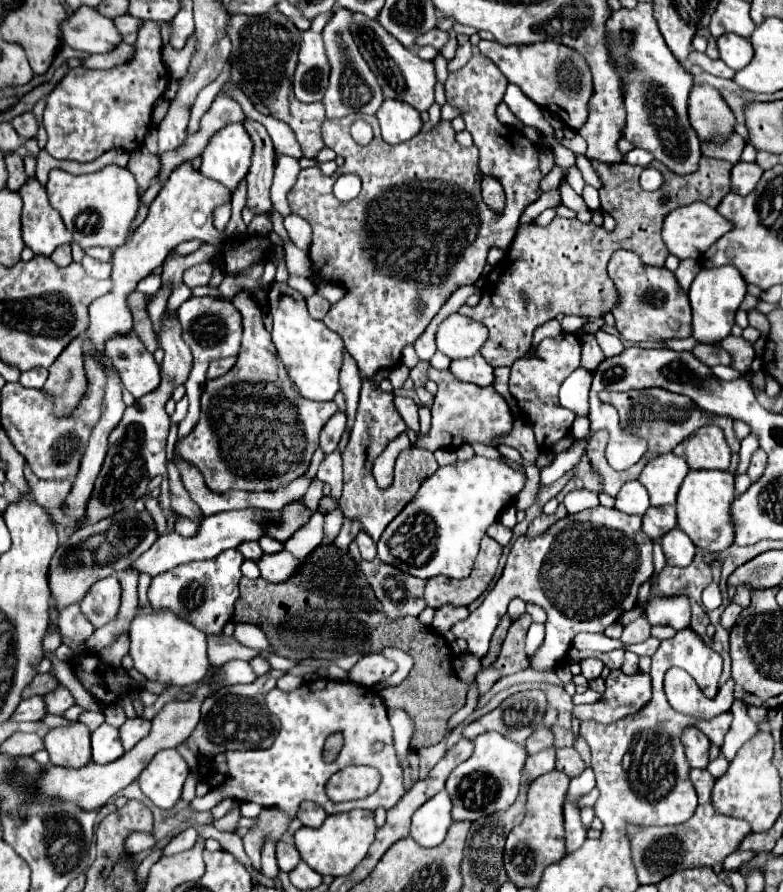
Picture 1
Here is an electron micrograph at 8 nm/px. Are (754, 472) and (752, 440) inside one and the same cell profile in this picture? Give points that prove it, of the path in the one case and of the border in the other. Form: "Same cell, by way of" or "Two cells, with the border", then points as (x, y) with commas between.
Two cells, with the border (747, 473), (747, 469), (752, 454), (754, 454), (754, 452), (759, 447)

